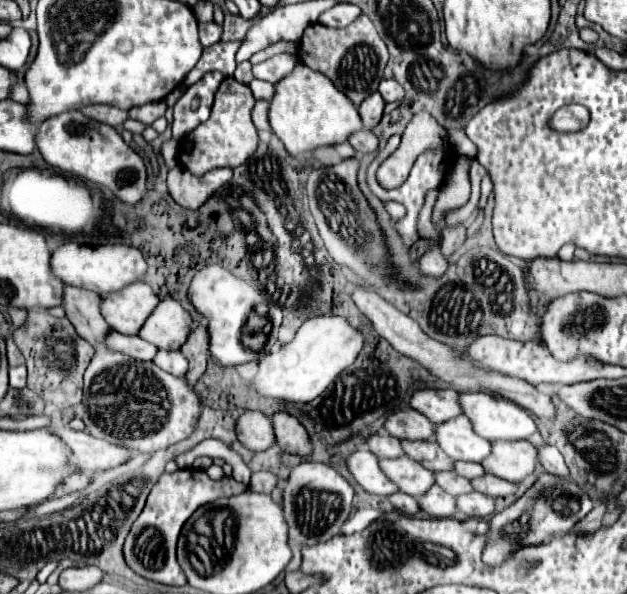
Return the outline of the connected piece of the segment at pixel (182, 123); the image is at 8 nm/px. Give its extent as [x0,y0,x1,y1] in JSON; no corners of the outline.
[172,72,224,140]

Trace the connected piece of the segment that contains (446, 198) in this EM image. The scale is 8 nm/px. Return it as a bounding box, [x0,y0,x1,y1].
[432,156,470,228]

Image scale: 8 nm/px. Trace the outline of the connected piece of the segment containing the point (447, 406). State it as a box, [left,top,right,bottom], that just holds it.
[410,388,462,424]

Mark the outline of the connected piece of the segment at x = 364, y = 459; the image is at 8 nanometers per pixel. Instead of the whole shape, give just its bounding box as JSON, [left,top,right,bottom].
[346,448,398,496]

